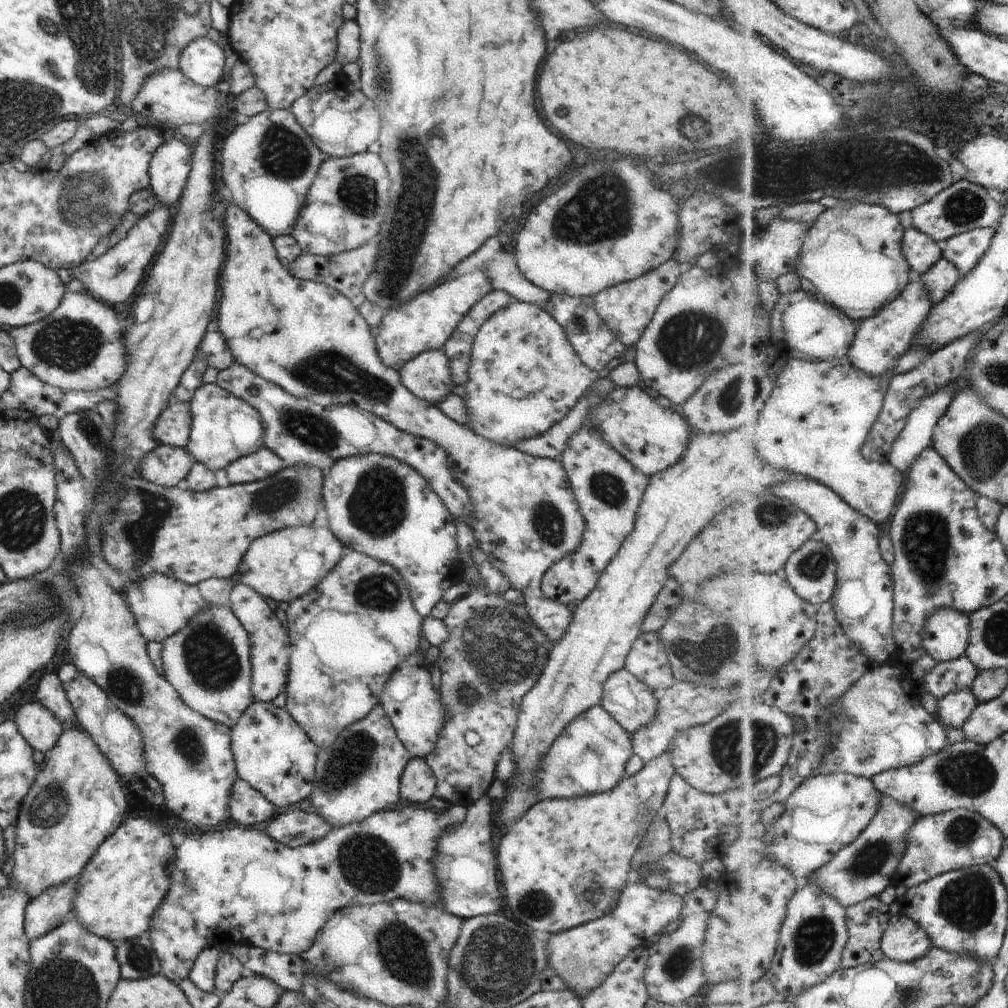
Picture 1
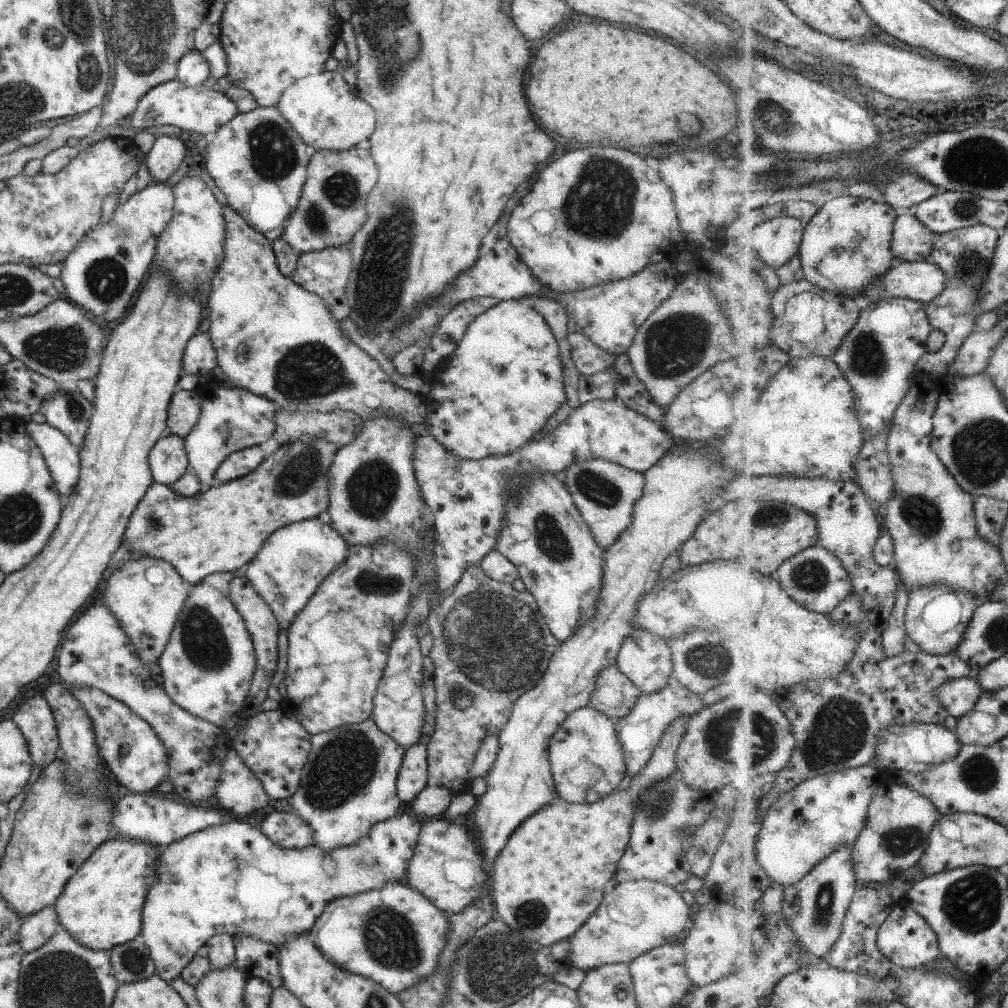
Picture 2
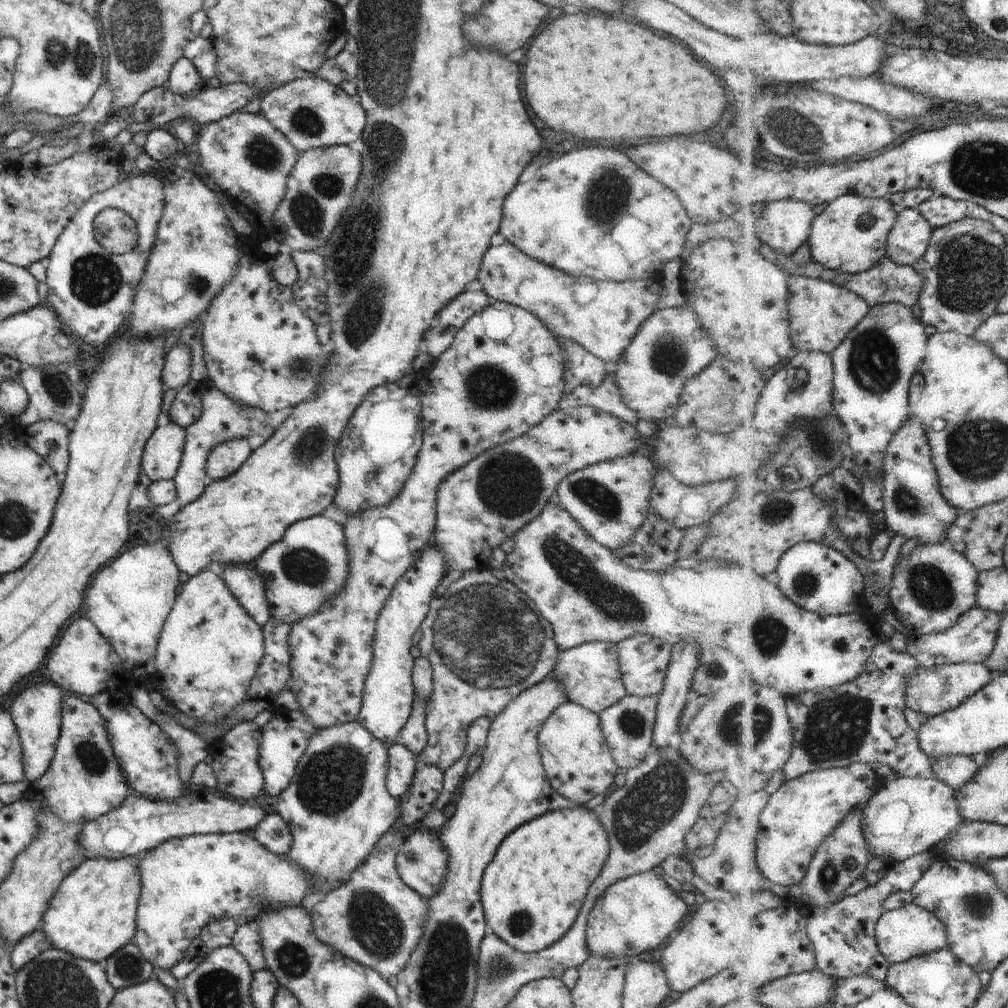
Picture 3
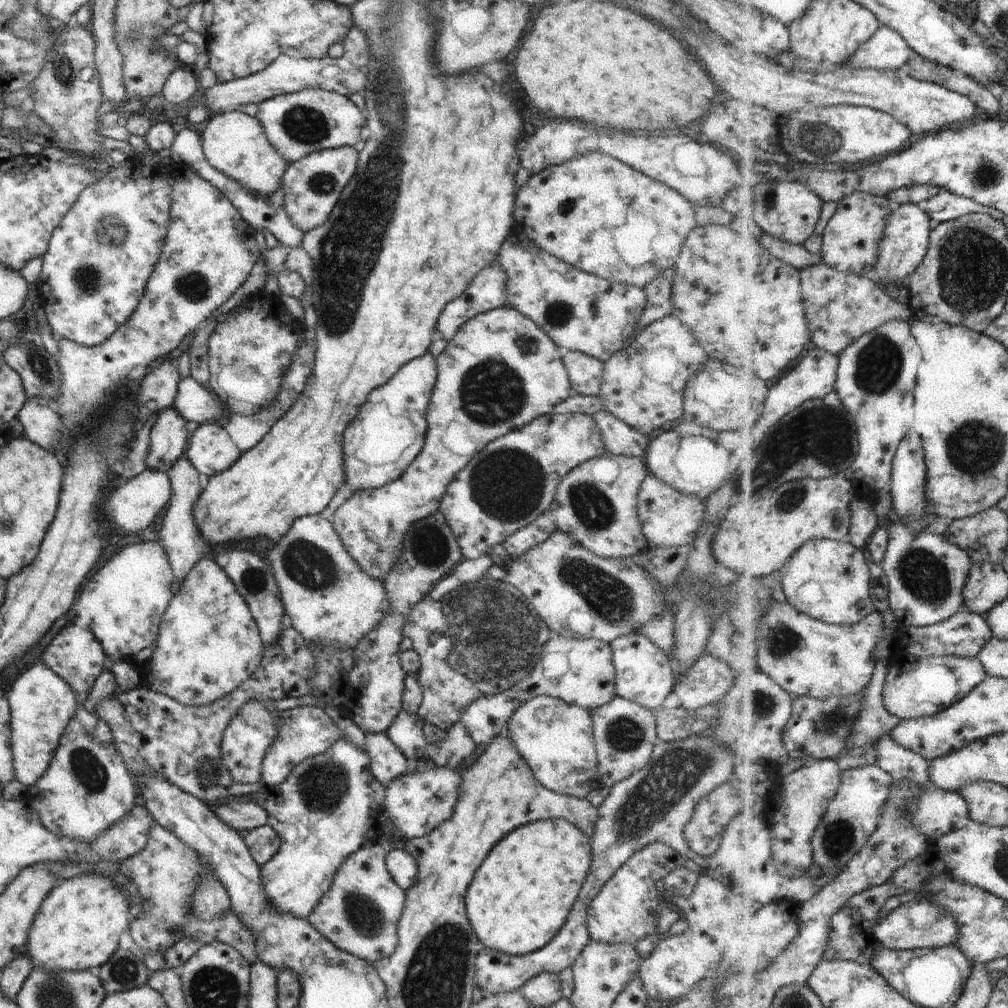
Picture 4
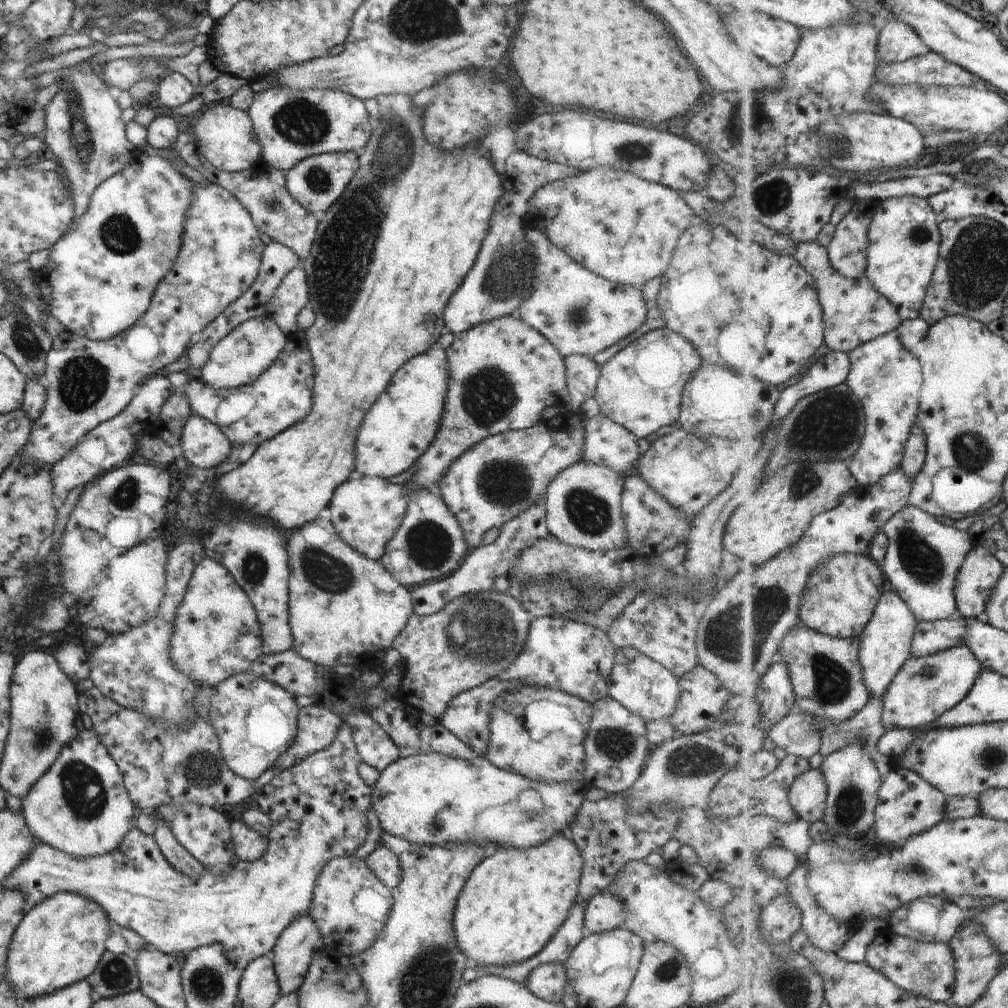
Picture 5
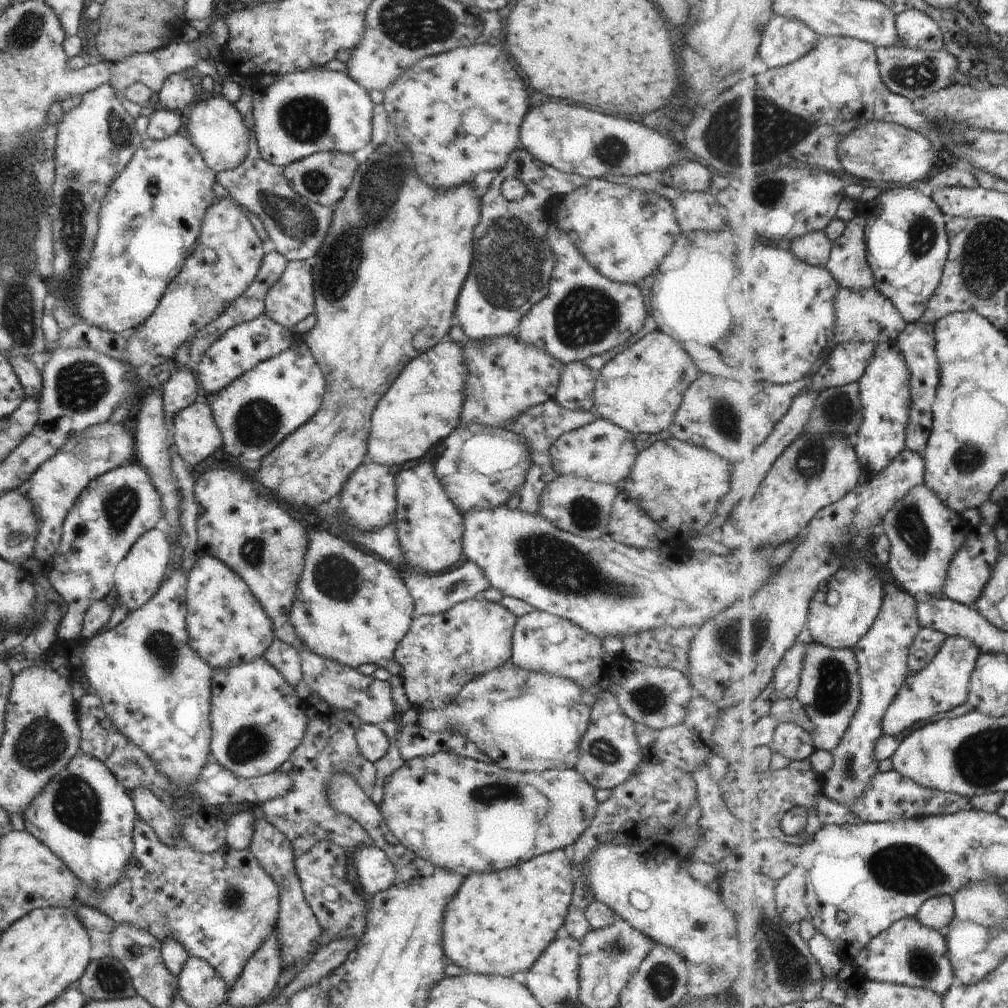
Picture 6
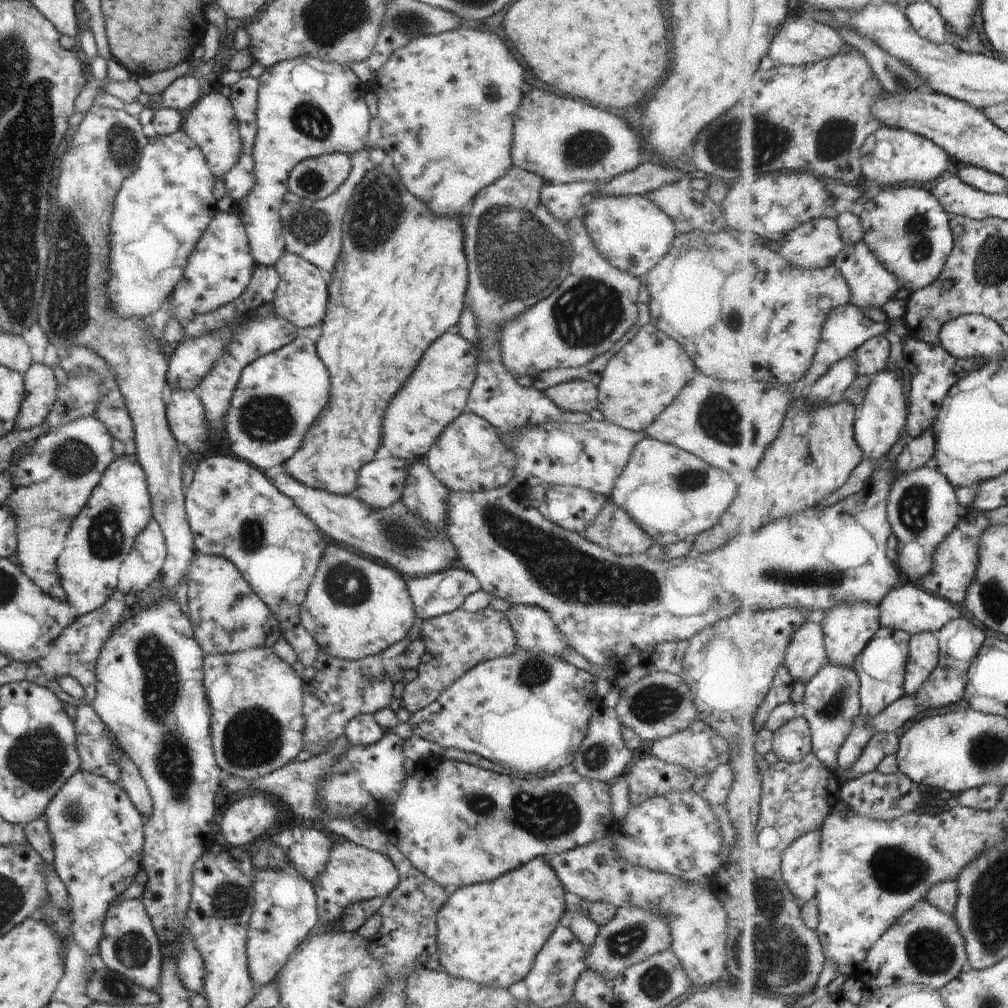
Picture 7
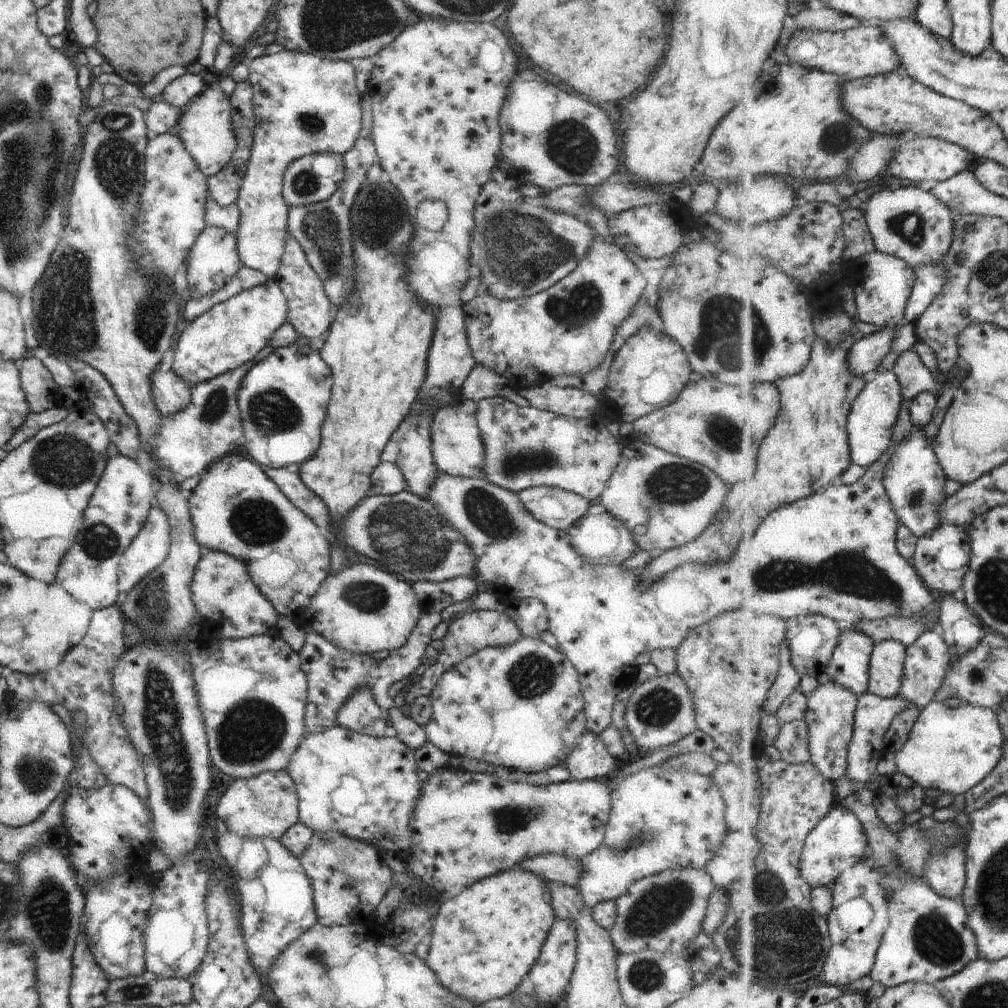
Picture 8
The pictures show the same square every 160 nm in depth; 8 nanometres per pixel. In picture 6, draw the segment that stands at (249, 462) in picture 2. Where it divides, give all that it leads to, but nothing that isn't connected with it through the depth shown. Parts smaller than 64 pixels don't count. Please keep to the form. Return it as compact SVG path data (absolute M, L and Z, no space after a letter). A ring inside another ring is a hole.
M203 398L181 410L173 418L174 450L187 466L193 467L212 456L223 440L211 408Z

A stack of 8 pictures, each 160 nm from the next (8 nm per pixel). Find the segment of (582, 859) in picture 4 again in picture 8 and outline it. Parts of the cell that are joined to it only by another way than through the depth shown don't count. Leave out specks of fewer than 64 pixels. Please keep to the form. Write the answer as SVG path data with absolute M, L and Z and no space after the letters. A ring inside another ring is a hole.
M517 867L472 883L457 896L437 905L438 913L434 914L428 940L430 950L425 963L444 988L468 1000L468 1004L481 1004L518 992L519 984L538 960L542 945L556 920L547 884L532 871Z

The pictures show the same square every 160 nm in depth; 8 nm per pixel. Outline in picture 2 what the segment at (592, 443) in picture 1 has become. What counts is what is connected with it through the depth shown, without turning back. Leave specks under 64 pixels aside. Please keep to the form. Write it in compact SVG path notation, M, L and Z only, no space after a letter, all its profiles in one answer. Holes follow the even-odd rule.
M586 459L572 463L567 469L560 471L557 477L564 483L567 491L570 493L578 512L588 525L596 544L599 544L602 550L611 547L632 522L634 503L643 493L645 483L643 473L606 459Z

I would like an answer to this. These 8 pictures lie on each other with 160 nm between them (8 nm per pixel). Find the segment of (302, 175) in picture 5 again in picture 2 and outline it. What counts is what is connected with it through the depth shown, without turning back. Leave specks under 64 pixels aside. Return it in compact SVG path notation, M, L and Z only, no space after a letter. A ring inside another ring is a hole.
M368 149L312 151L299 203L287 218L280 239L298 254L347 246L366 220L368 192L376 182L378 168Z

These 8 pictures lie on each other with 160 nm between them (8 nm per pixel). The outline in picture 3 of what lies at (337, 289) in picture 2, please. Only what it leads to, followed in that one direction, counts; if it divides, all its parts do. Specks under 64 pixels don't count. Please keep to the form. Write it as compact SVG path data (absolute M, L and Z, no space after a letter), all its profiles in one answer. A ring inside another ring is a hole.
M291 251L299 277L293 284L293 297L302 312L314 323L327 325L328 317L325 282L325 258L318 251Z

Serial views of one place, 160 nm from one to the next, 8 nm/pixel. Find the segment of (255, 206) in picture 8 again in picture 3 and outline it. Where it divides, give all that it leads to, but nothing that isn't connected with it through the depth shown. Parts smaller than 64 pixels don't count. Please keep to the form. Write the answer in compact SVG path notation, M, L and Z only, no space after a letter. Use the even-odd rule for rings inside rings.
M312 75L296 79L264 94L260 114L280 131L298 153L315 148L348 145L361 138L367 123L366 111L340 85Z

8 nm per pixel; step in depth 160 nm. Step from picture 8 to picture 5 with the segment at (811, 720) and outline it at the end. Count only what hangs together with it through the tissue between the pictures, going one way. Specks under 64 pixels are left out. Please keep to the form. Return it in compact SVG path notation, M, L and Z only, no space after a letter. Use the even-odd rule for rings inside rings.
M802 620L802 623L783 640L782 650L779 652L791 670L792 682L797 694L797 707L814 716L825 718L829 724L844 723L860 714L872 695L865 681L865 668L860 656L861 646L861 636L856 638L830 636L810 628Z

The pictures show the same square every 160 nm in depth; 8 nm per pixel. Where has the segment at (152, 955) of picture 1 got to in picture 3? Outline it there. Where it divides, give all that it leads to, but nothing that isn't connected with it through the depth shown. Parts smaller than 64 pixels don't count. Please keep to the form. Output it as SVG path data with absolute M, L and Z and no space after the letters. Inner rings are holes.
M131 942L104 960L103 969L114 990L131 987L154 977L154 967Z

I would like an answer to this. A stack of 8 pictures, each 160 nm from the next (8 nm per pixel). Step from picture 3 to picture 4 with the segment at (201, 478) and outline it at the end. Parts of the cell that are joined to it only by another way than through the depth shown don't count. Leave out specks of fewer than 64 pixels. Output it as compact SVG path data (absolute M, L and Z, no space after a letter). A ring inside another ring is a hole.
M185 456L179 458L173 465L174 468L167 472L168 478L172 482L172 498L168 502L168 508L166 508L166 514L164 514L162 520L159 538L178 584L186 578L192 567L204 556L200 554L203 538L194 522L192 522L194 500L200 494L200 484L198 484L200 476L198 476L198 471Z

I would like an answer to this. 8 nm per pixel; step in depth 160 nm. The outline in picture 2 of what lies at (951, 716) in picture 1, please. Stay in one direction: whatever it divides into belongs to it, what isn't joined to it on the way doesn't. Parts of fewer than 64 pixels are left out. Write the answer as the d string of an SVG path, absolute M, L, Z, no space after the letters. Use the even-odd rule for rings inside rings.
M967 677L945 684L939 691L939 697L949 714L960 720L977 710L977 704L984 692L986 691L978 677Z

